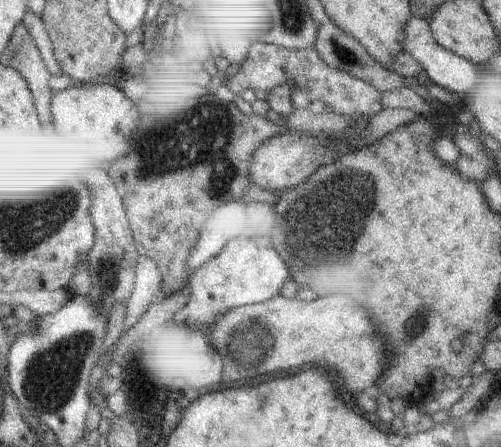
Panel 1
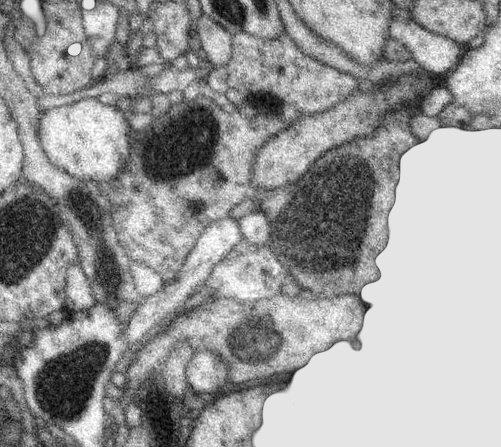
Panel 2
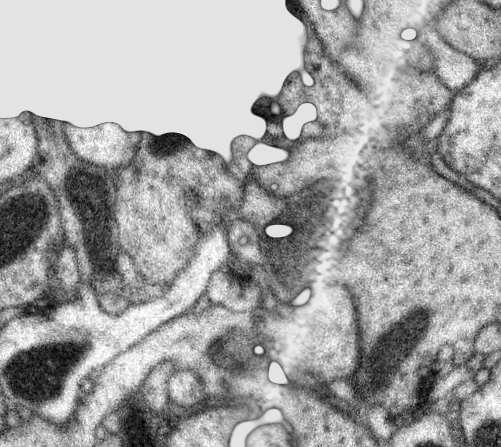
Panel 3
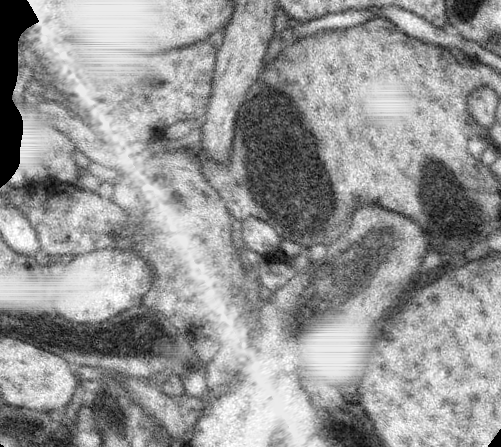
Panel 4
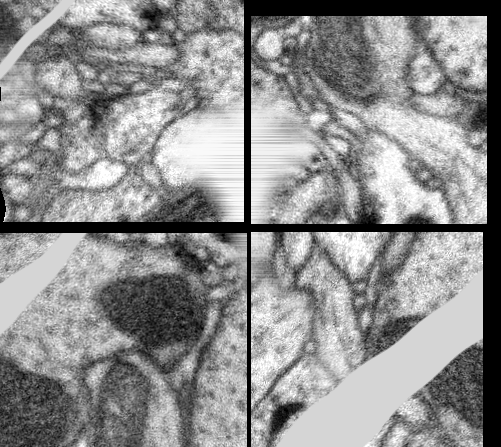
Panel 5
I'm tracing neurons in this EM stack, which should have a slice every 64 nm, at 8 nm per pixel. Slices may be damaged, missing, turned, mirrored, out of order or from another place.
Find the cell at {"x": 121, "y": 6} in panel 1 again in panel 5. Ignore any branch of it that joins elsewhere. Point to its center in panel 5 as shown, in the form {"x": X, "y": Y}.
{"x": 101, "y": 174}

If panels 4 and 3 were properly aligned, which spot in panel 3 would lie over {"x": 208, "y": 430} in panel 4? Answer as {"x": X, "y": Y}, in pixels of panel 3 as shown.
{"x": 61, "y": 318}

